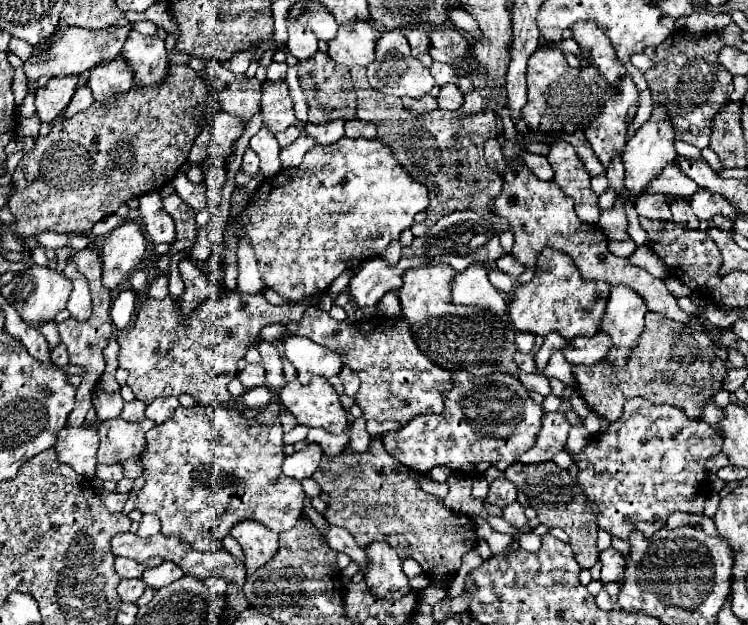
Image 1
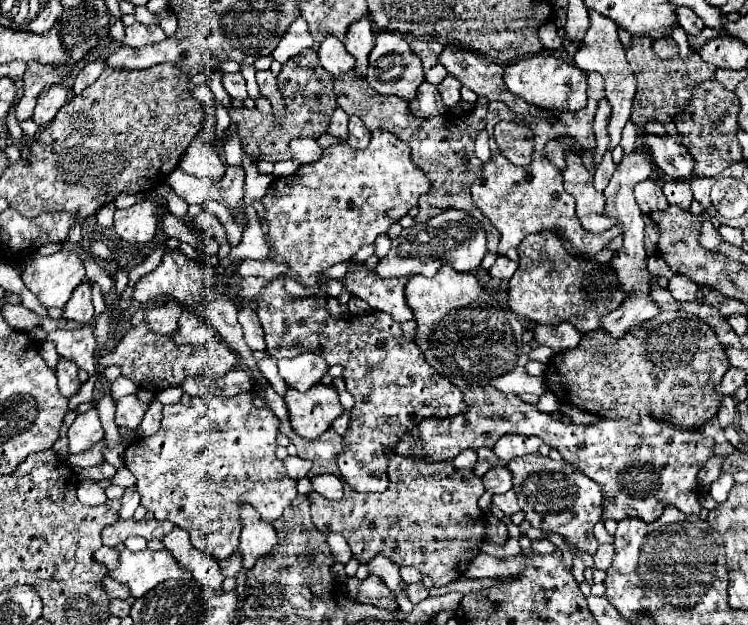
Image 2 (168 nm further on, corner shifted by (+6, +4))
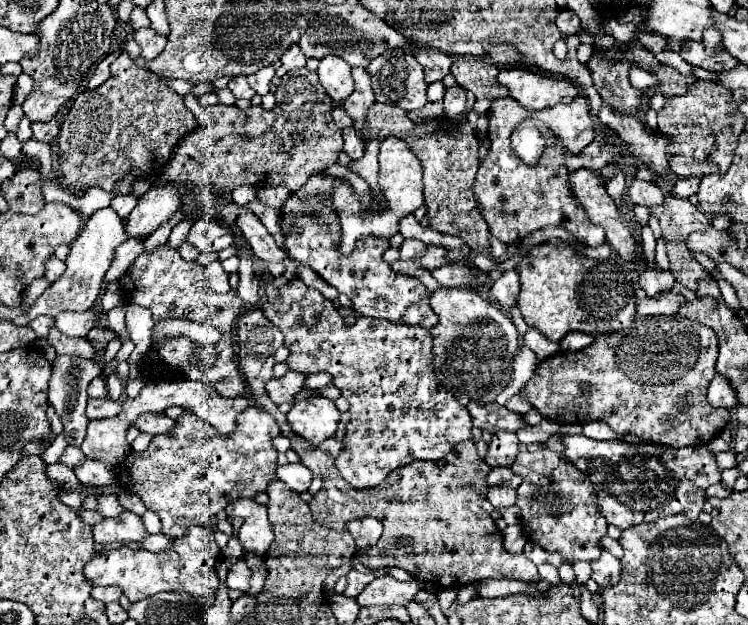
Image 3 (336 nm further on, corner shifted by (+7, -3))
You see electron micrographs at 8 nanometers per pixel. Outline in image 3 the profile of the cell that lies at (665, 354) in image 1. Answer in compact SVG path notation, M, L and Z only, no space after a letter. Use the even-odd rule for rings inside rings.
M643 316L629 328L611 334L599 334L597 340L577 352L557 352L541 360L523 386L521 398L529 402L547 420L559 424L577 424L603 420L619 434L637 434L643 440L667 444L671 448L701 446L715 438L731 420L729 410L707 404L707 386L715 376L719 342L717 336L703 324L673 316Z

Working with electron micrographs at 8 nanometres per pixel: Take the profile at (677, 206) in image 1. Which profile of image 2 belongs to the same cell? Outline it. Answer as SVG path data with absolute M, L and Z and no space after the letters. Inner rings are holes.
M670 181L662 187L662 191L664 191L670 205L678 205L684 211L690 209L692 193L690 193L690 183L688 181Z

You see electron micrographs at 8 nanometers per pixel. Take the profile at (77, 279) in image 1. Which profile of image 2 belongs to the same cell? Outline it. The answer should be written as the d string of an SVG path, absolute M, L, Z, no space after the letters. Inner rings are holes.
M80 283L72 297L68 299L66 307L64 307L64 319L72 319L72 321L80 321L80 323L88 323L94 317L94 307L90 301L90 283Z

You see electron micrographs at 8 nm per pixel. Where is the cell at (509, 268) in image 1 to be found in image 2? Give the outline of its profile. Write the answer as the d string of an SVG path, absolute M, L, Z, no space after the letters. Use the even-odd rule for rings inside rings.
M498 255L496 263L490 267L490 275L492 277L498 277L498 279L510 279L516 269L518 269L518 263L516 261L510 261L508 257Z

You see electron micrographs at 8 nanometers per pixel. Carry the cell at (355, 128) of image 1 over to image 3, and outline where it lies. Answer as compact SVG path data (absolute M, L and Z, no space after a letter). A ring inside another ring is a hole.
M349 126L343 130L343 138L345 138L345 152L351 156L351 160L359 160L365 154L365 144L363 140L355 134L355 128Z

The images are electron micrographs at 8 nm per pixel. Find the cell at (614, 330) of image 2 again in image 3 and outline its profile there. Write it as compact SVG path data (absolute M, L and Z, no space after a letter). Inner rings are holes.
M661 292L659 296L647 298L643 302L637 302L637 314L641 316L659 316L659 314L675 314L679 306L685 302L683 294L675 292Z

